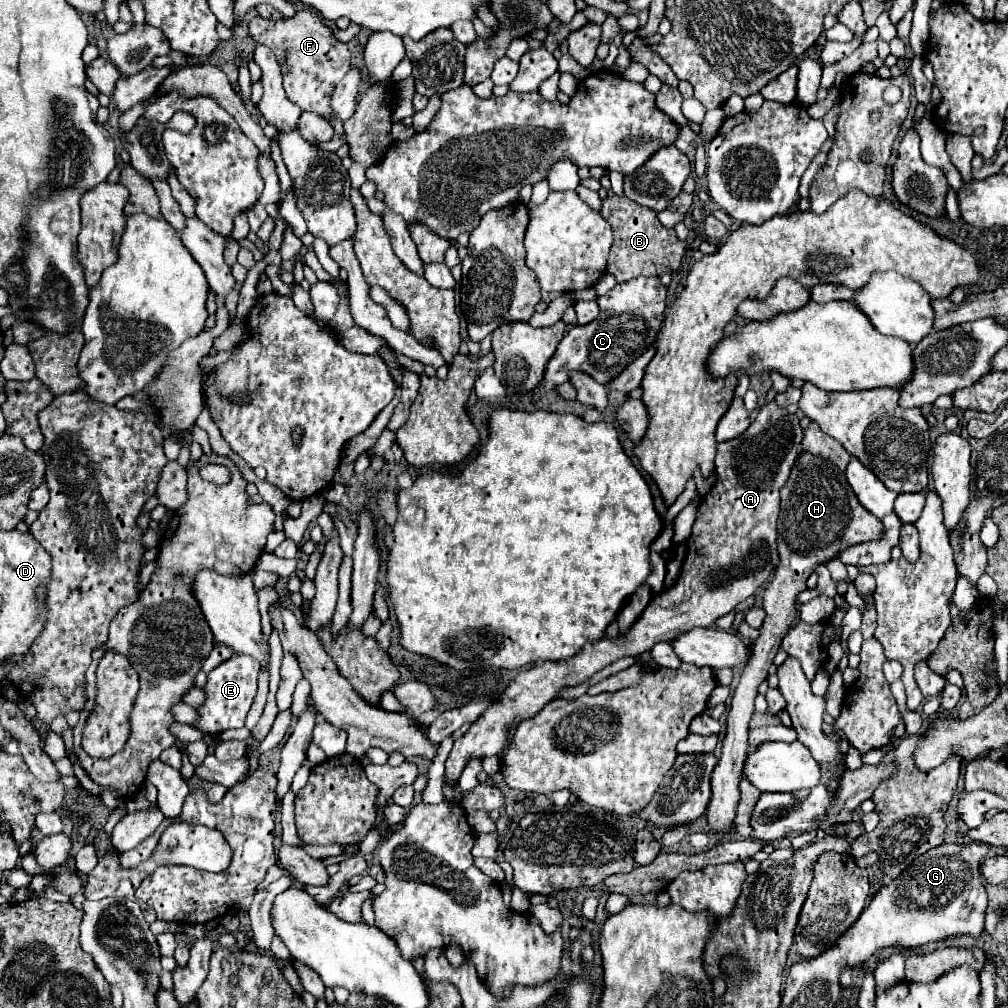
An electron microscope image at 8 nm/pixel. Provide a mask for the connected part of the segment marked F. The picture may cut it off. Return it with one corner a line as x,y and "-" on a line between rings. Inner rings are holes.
301,7
295,17
283,21
267,21
263,17
253,17
249,23
249,35
257,41
267,45
283,71
283,87
287,97
299,105
303,111
315,111
319,115
329,115
329,99
335,85
347,75
349,71
349,49
345,43
337,41
331,29
323,23
323,19
307,9

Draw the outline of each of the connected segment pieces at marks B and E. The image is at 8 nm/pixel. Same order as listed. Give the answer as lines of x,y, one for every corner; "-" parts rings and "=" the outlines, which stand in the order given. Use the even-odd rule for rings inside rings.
613,195
603,199
599,213
611,225
613,239
617,239
613,241
607,257
607,273
611,273
617,283
635,279
639,275
659,277
663,273
673,273
679,269
681,259
685,255
685,241
679,241
673,229
663,227
655,211
637,205
625,195
=
231,655
227,661
217,665
211,673
207,673
207,683
203,687
205,701
197,709
199,719
193,721
193,727
197,727
203,735
219,735
221,731
243,727
245,715
253,705
255,693
257,693
257,675
259,675
259,661
251,659
249,655

